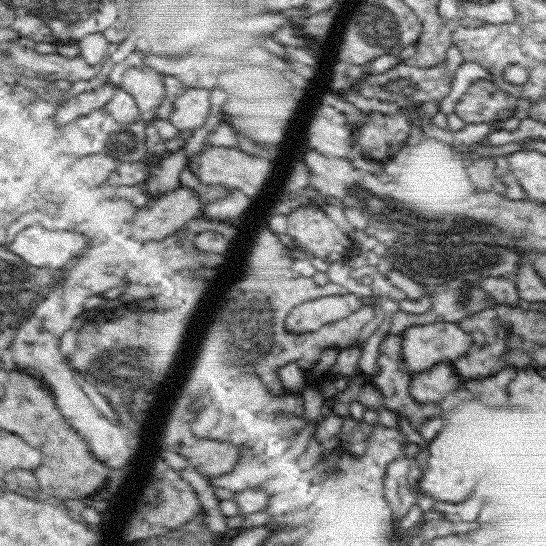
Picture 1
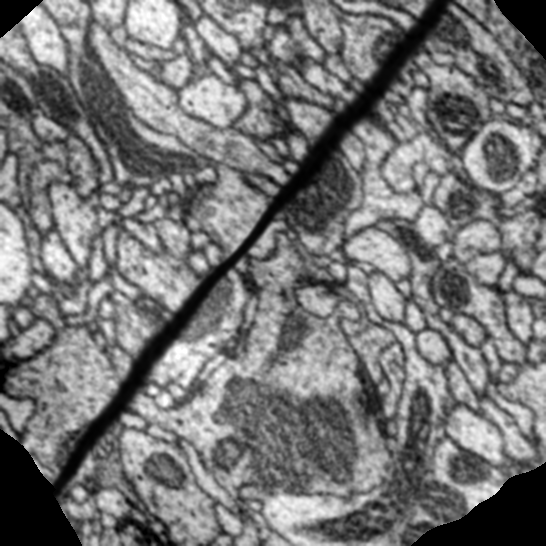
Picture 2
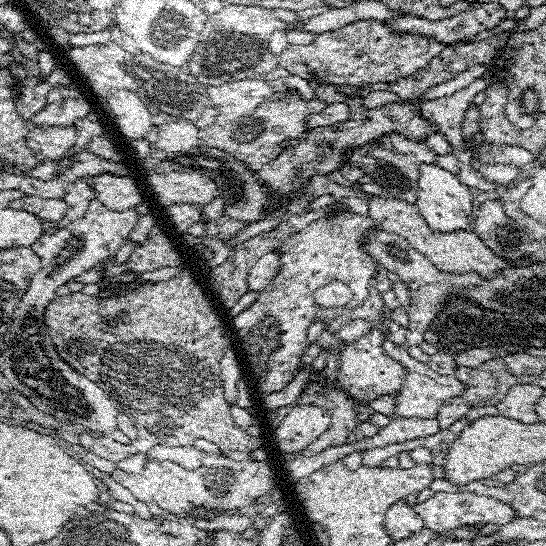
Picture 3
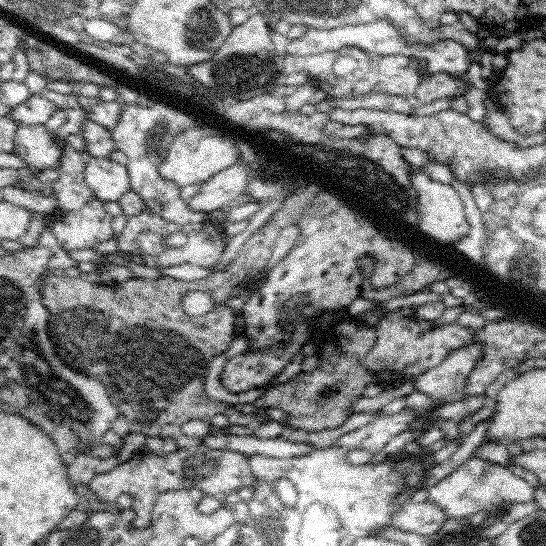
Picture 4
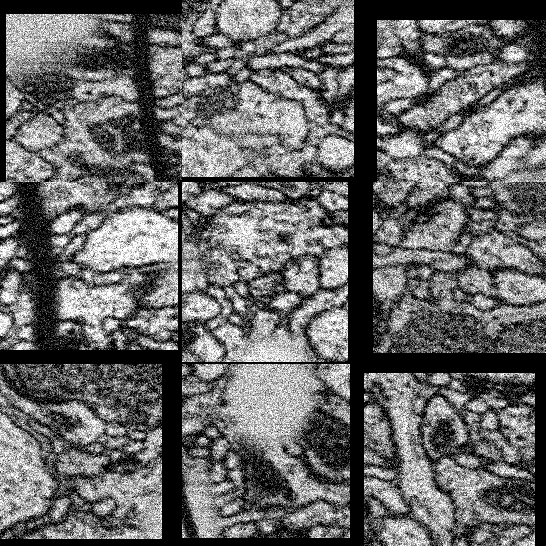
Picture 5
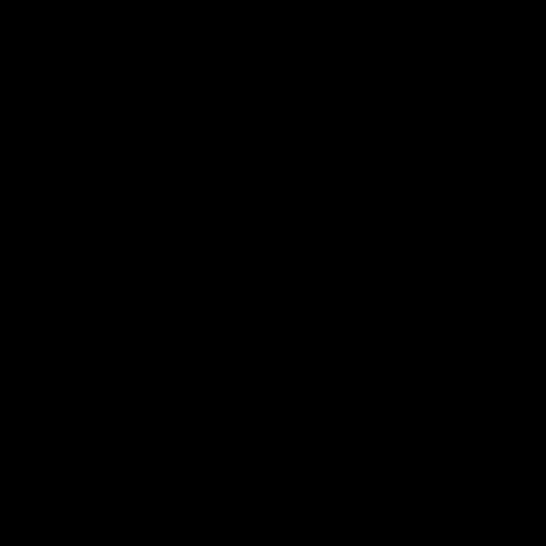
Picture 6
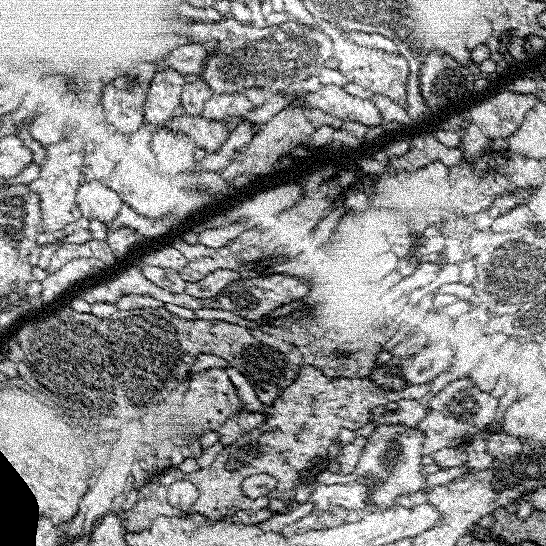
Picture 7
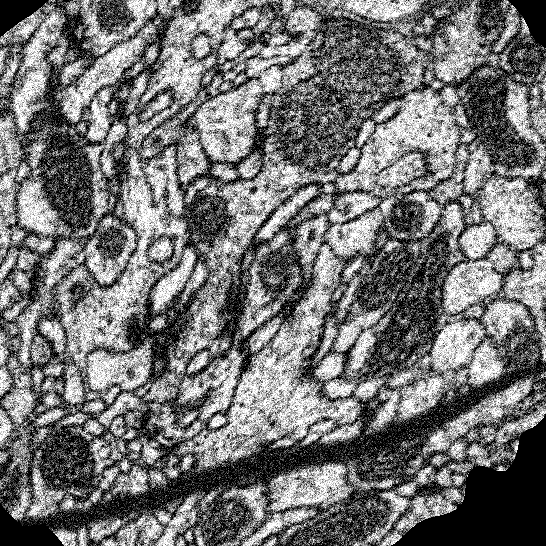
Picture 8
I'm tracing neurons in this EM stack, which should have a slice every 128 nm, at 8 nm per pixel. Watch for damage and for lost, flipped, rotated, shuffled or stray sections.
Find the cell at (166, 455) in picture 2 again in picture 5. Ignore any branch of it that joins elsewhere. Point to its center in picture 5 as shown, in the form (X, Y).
(138, 489)

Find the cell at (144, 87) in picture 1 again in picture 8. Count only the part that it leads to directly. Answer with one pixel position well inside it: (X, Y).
(486, 371)

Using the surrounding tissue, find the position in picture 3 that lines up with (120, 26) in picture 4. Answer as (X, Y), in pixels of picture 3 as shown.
(102, 15)

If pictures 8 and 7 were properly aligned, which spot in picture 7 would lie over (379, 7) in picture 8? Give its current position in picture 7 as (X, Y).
(43, 408)

